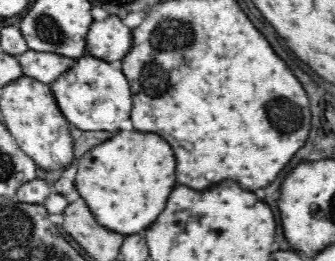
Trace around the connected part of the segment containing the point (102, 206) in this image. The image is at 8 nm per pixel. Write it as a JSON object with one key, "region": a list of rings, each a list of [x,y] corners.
{"region":[[[121,131],[79,159],[77,189],[103,227],[135,234],[155,223],[165,211],[167,199],[177,185],[175,169],[175,153],[163,137],[141,131]]]}

